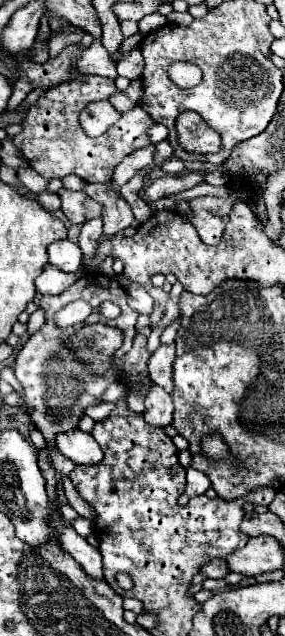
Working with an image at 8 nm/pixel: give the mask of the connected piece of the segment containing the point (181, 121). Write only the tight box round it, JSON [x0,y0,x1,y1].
[176,113,220,153]

